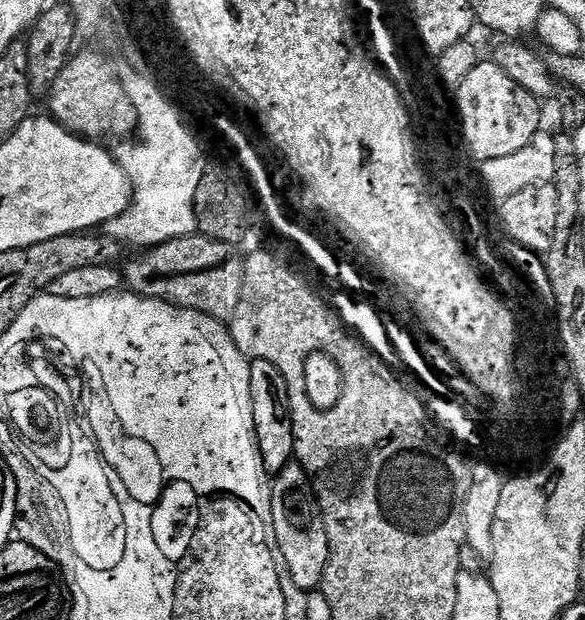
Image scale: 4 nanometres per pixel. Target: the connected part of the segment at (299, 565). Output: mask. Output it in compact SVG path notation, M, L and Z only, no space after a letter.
M296 462L289 463L272 480L273 490L271 488L268 493L271 518L274 519L272 539L283 552L296 585L306 590L316 589L329 561L329 539L325 516L321 513L317 495L313 492L313 483L309 481L305 469Z

